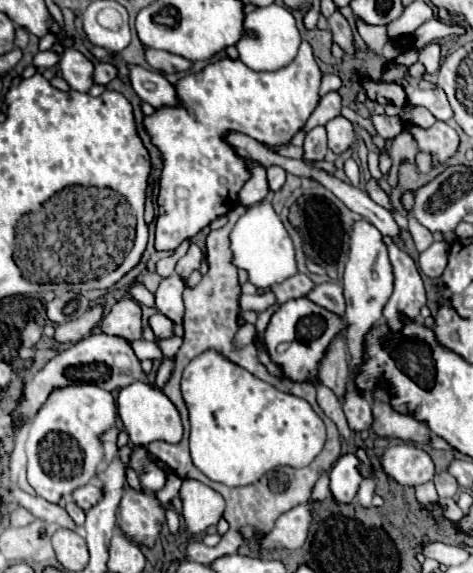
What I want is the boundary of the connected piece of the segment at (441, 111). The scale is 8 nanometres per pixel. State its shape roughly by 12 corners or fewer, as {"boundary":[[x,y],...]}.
{"boundary":[[407,88],[407,104],[399,116],[413,106],[425,106],[437,120],[453,118],[441,88]]}

